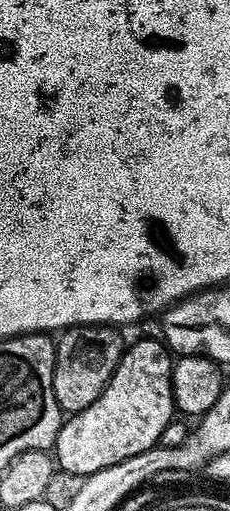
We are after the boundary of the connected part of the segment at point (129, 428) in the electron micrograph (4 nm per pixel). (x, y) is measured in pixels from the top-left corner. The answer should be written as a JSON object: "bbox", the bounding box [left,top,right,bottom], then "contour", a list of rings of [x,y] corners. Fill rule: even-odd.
{"bbox":[55,337,175,478],"contour":[[[145,337],[130,349],[128,346],[99,399],[62,424],[55,446],[55,461],[60,472],[86,478],[158,444],[163,429],[174,420],[175,406],[174,358],[170,350],[157,341]]]}

